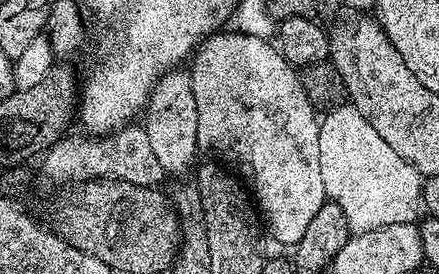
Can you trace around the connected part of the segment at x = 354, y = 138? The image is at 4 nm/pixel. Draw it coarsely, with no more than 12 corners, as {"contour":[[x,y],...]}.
{"contour":[[350,103],[320,120],[352,234],[416,220],[421,174]]}

